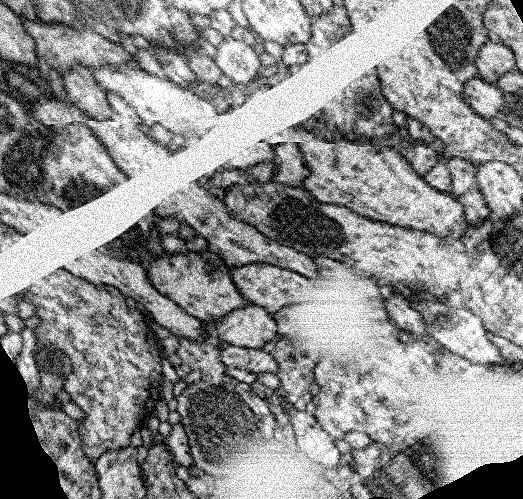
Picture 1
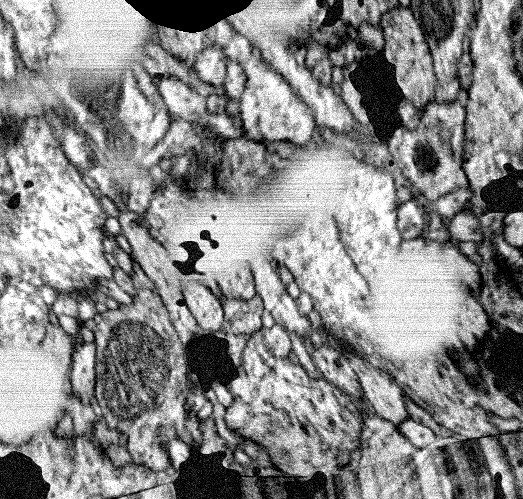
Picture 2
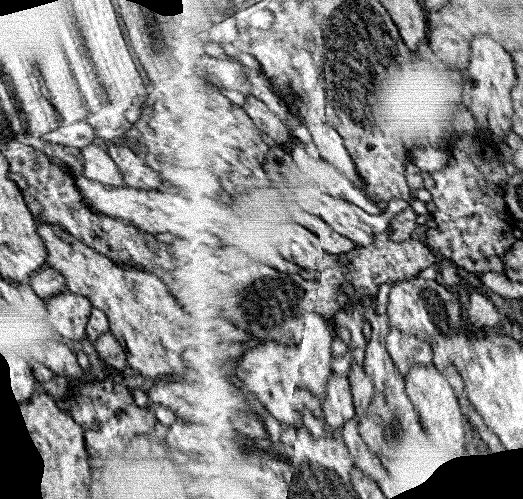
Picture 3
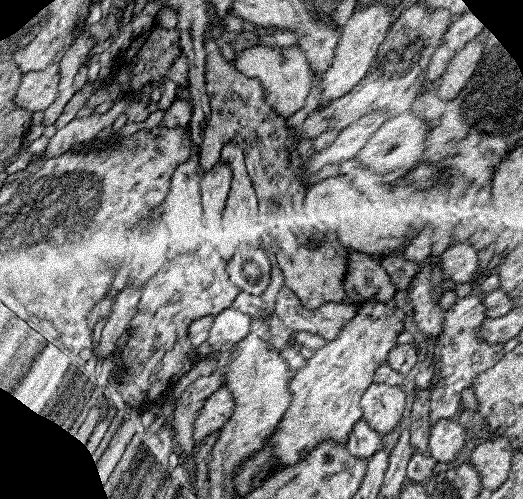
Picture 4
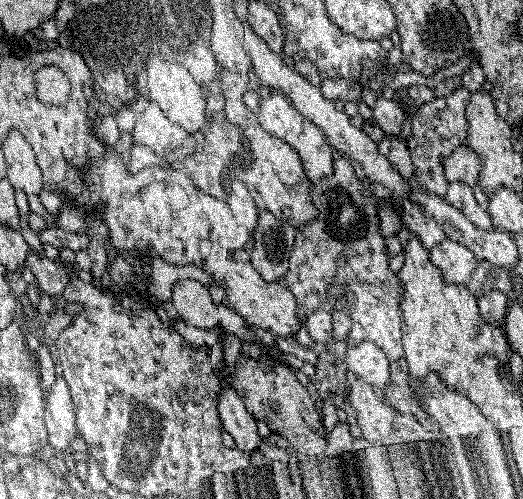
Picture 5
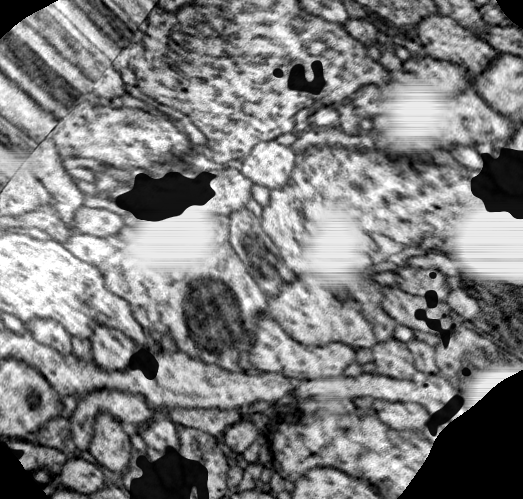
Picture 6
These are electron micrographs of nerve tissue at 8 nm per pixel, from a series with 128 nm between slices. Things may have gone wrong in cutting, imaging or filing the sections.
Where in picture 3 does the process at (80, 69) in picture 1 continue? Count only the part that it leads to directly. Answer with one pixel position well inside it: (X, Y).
(362, 390)

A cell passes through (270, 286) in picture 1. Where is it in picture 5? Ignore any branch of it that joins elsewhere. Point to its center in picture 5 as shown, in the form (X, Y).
(157, 213)

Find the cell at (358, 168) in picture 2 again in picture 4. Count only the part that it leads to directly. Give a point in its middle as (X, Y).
(328, 389)

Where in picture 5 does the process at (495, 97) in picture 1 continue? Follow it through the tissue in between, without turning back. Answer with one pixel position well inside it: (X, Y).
(508, 212)

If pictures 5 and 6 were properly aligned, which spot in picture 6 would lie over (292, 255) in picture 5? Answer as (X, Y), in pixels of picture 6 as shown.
(231, 250)

